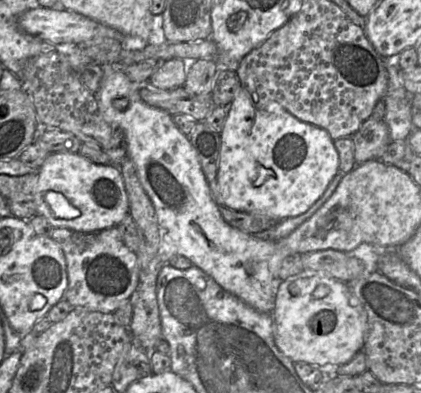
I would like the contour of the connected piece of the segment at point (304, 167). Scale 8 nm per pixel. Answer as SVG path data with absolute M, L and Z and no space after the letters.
M240 87L227 109L225 125L220 133L218 168L218 187L223 205L235 211L262 214L275 221L299 216L310 209L340 172L334 140L325 129L297 119L276 102L256 105L247 91Z

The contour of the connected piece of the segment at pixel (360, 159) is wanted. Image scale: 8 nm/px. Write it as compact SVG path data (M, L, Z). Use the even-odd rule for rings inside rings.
M373 117L365 120L351 137L356 165L380 159L392 141L385 120L376 120Z

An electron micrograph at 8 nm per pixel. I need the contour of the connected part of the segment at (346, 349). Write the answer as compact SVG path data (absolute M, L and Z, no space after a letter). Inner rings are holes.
M317 273L298 279L295 275L279 285L272 311L274 341L293 363L340 366L363 350L367 337L367 314L347 283ZM319 285L326 285L329 293L322 299L315 299L313 292Z

